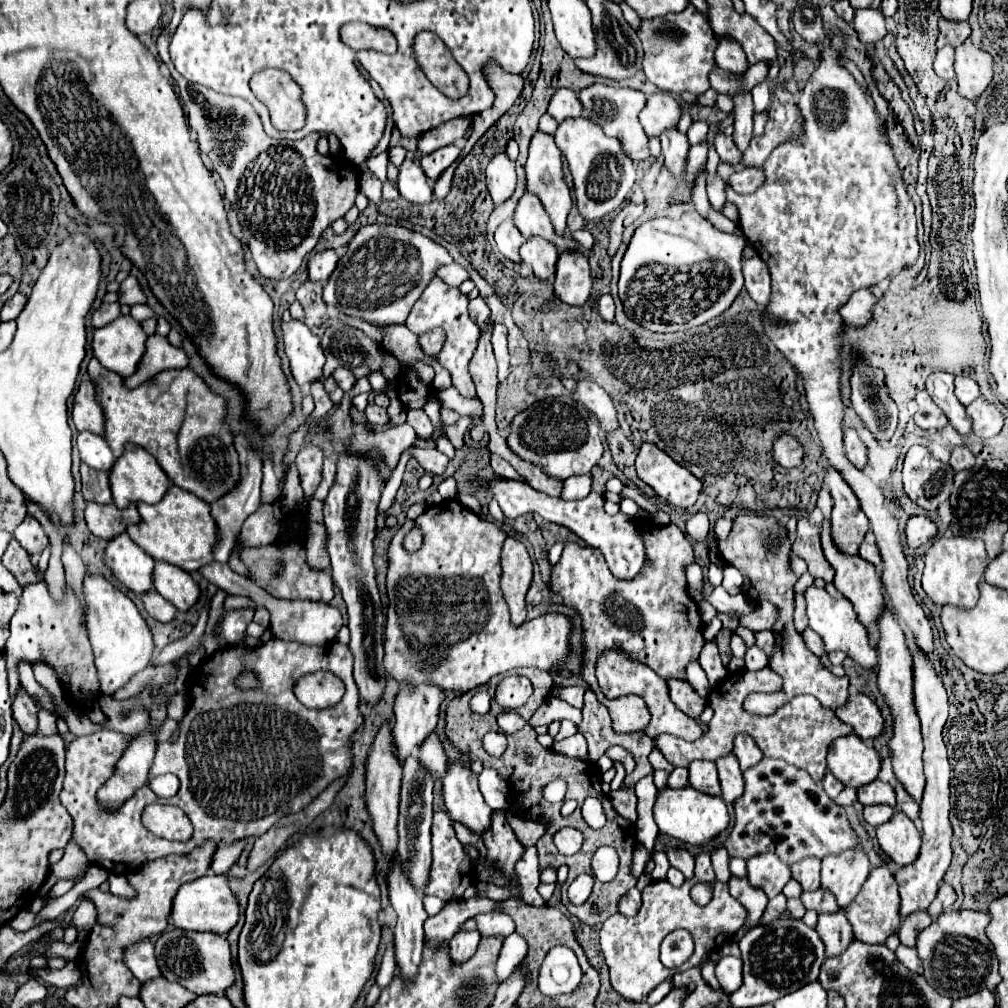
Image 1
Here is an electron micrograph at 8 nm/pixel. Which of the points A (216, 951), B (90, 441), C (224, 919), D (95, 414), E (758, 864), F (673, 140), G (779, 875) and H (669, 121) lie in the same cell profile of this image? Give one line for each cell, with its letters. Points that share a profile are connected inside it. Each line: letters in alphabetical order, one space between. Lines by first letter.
A
B
C
D
E G
F
H

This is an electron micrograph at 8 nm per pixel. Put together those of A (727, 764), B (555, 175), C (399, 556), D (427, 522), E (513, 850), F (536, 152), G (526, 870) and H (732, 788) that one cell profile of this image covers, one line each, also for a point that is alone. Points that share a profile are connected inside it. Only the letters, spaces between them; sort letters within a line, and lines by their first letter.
A H
B F
C D
E
G

